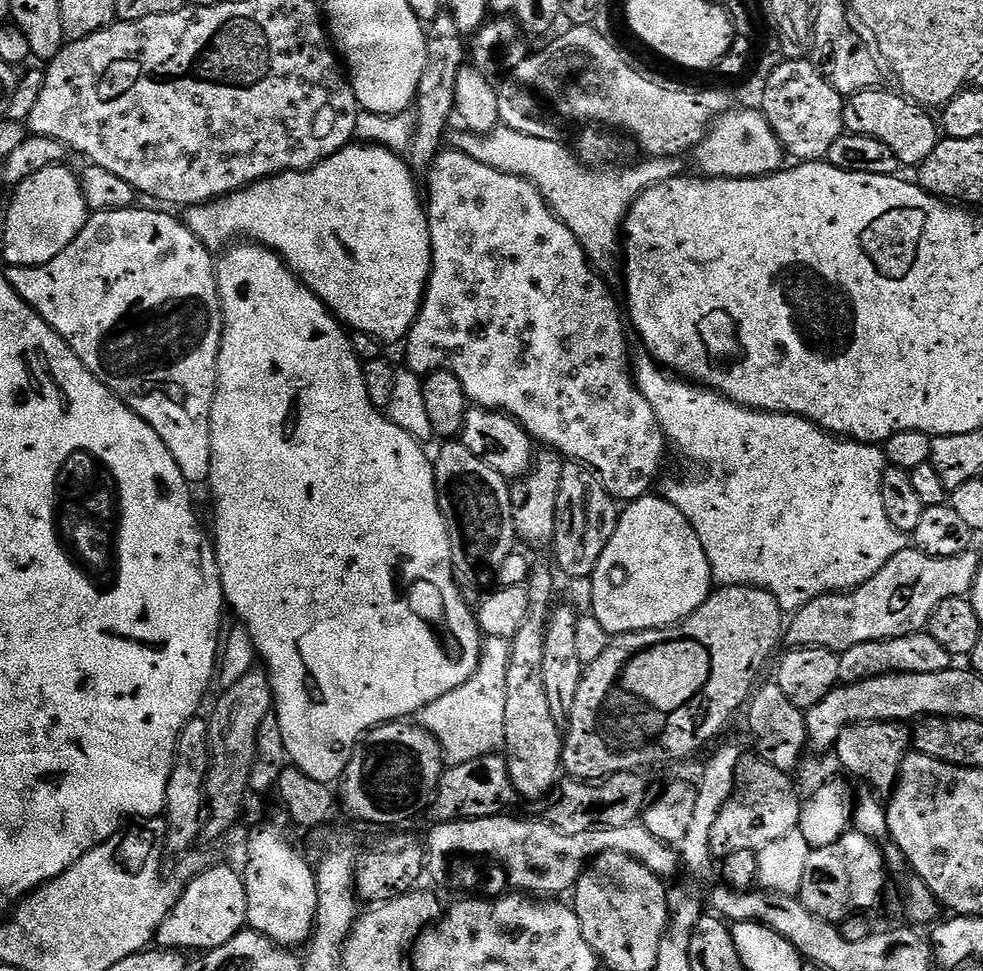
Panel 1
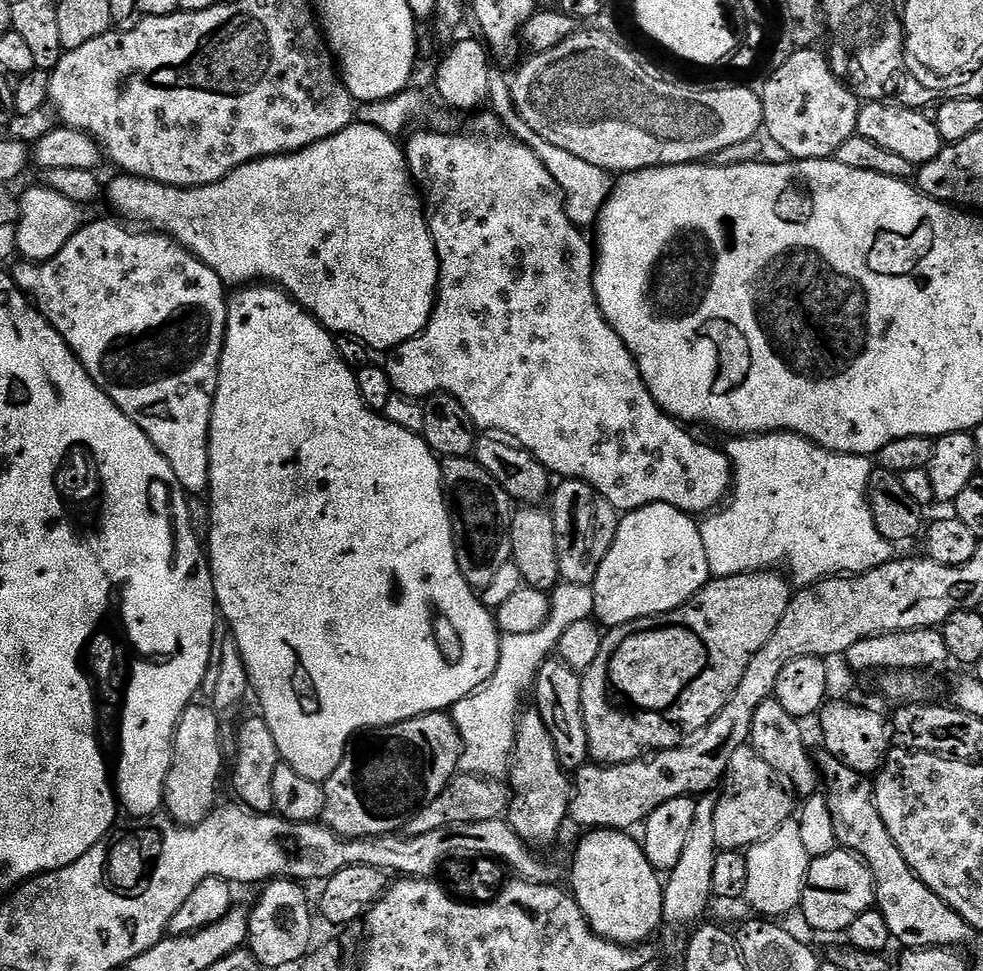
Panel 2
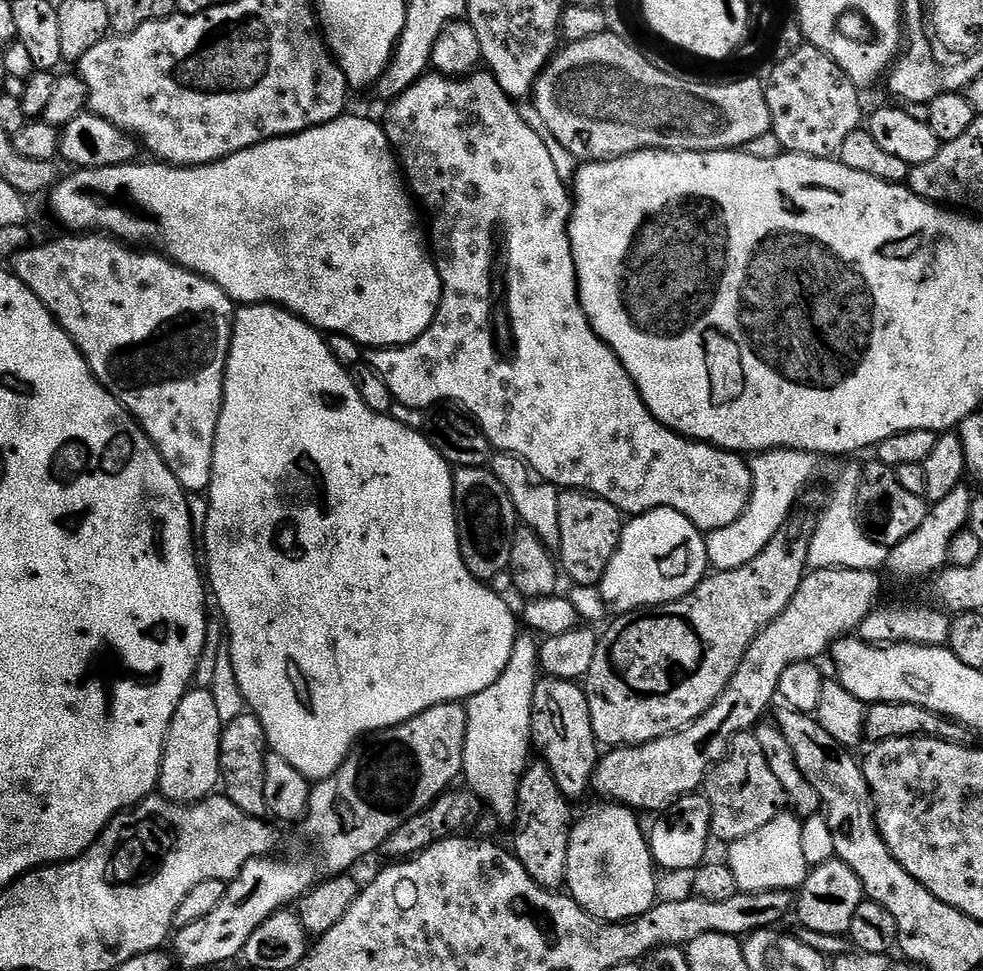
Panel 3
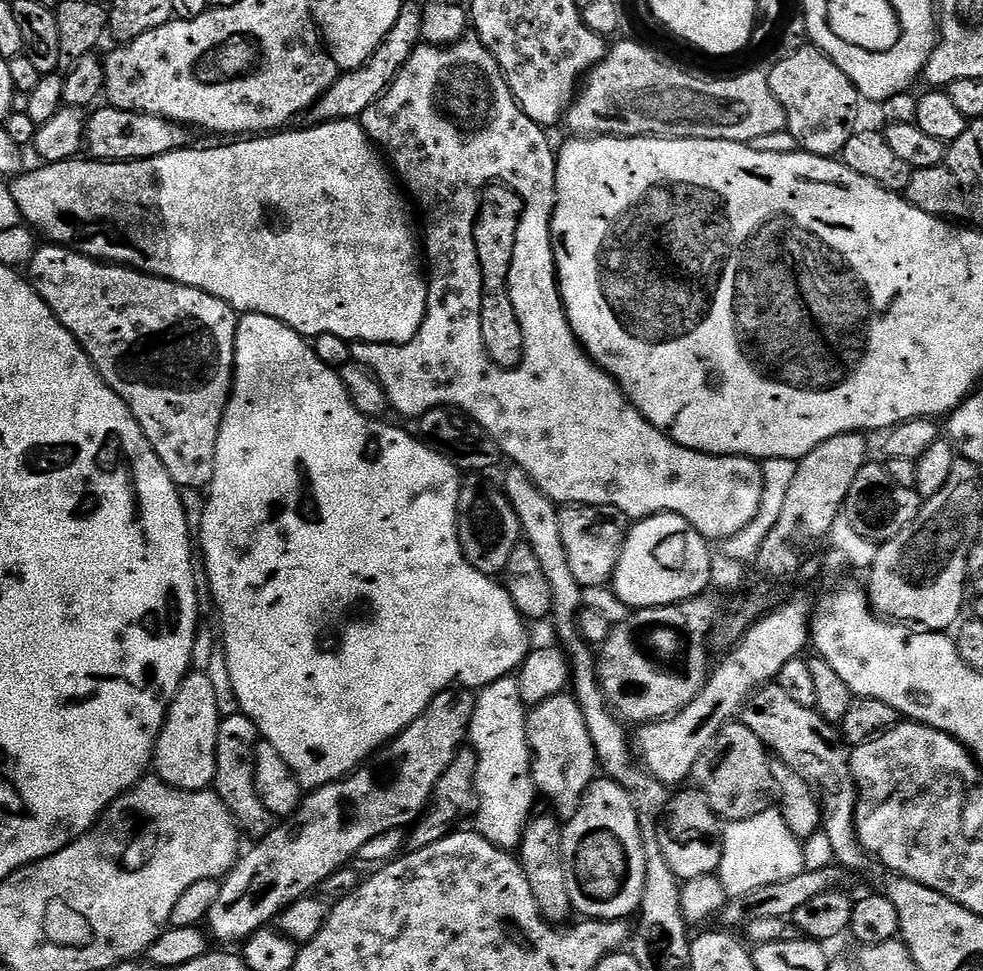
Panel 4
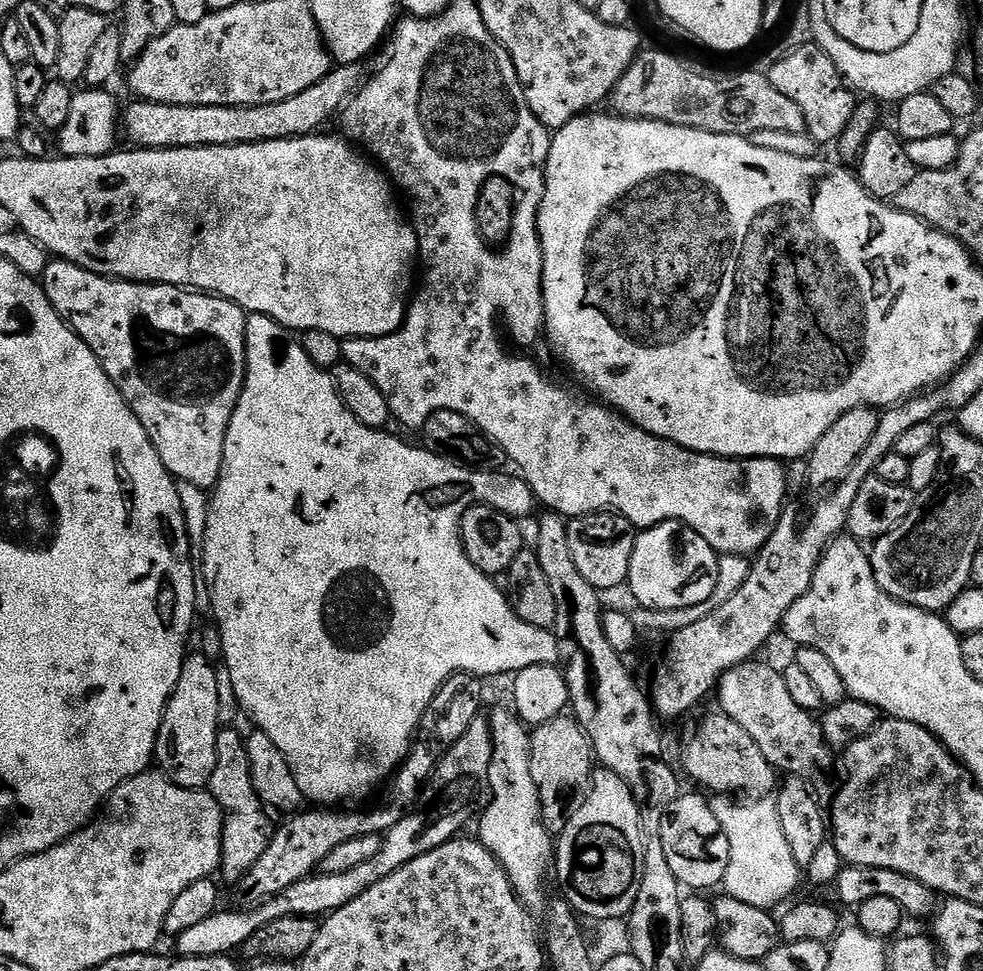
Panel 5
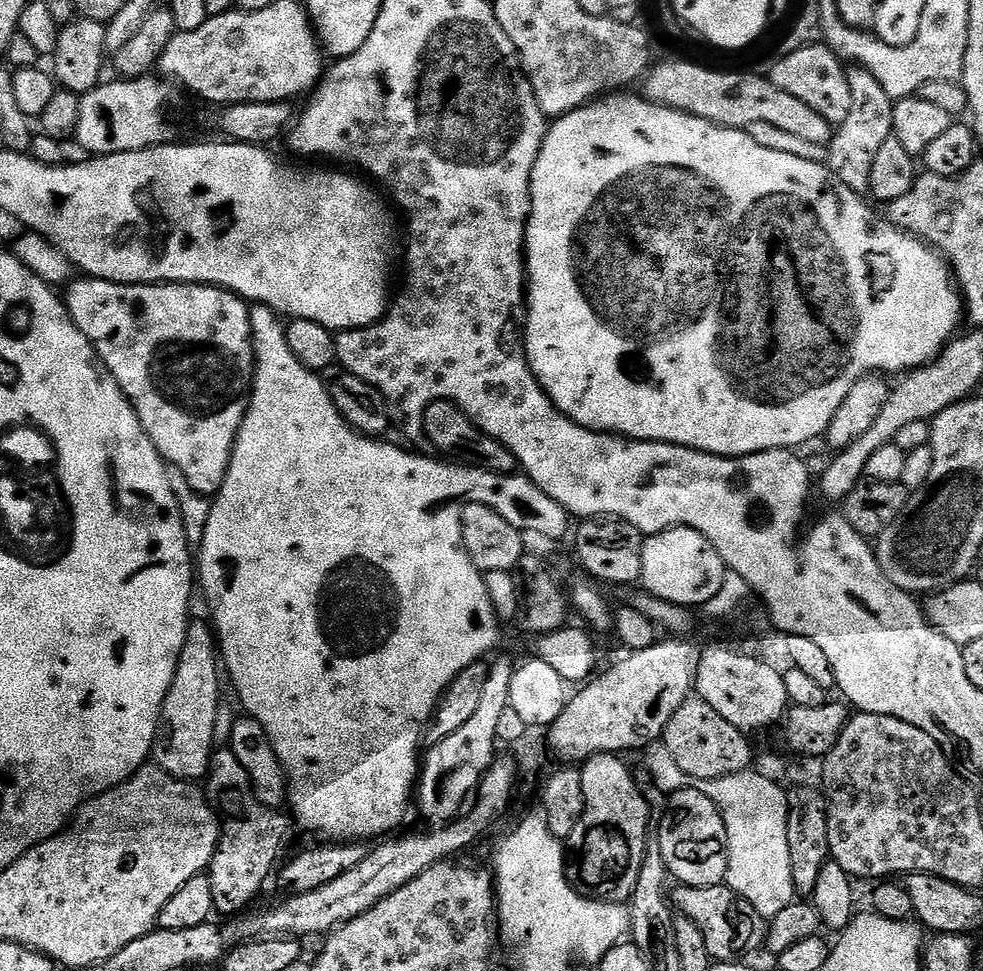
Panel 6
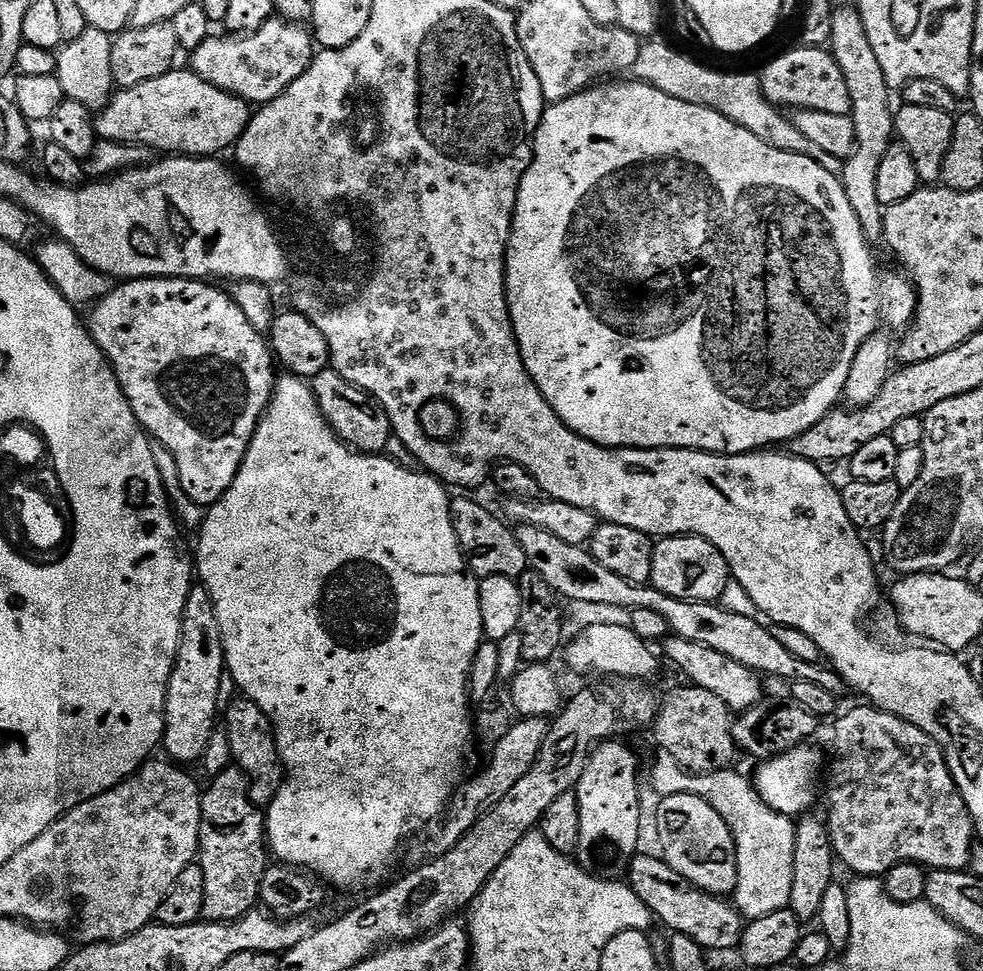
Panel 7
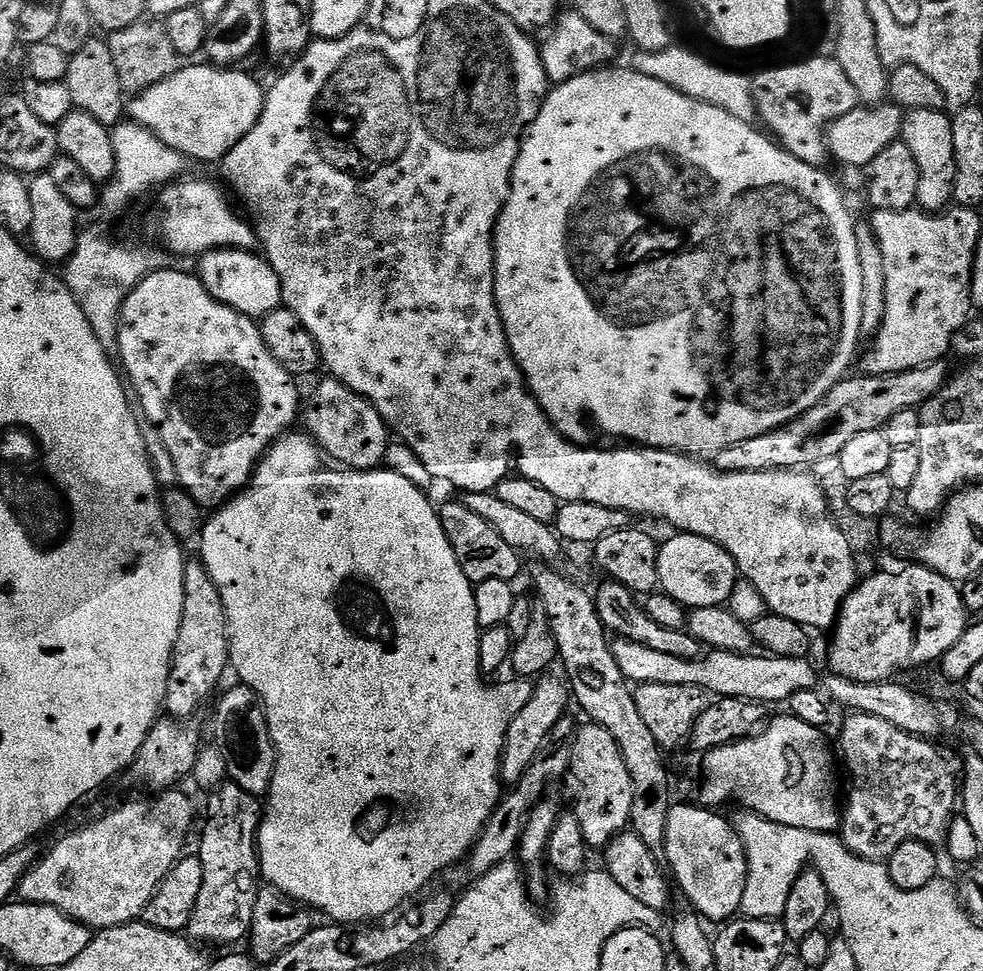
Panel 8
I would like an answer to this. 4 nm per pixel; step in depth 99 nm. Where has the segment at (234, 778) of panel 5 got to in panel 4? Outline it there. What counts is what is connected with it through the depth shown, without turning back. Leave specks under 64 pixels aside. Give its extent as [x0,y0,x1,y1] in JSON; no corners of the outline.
[214,714,274,838]

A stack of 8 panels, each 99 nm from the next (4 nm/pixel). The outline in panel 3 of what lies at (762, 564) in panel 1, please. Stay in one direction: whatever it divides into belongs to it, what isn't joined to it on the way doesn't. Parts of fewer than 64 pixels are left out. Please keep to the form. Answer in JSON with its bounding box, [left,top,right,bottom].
[707,448,889,572]

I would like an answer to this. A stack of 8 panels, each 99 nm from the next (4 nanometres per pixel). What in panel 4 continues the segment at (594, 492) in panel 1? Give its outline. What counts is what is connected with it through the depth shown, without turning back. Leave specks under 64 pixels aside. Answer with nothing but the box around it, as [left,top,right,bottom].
[558,506,630,589]

